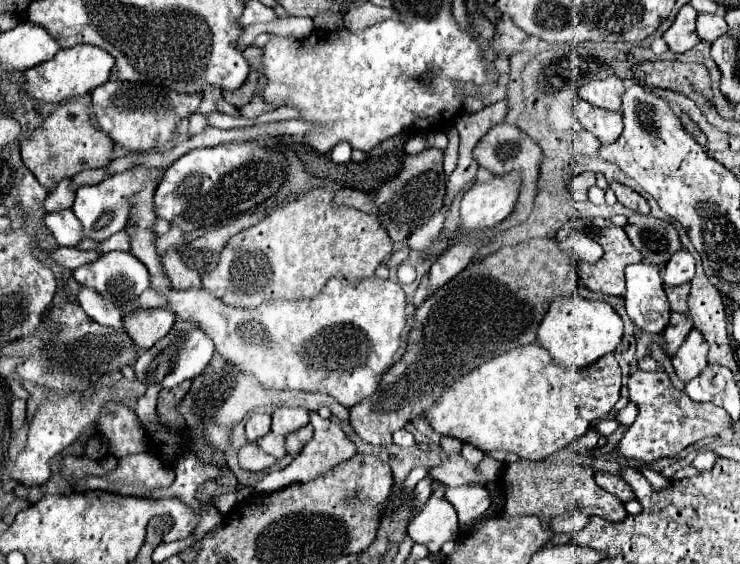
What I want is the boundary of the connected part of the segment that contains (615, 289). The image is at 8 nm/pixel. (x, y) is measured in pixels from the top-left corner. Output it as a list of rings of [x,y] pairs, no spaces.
[[[603,220],[601,244],[605,256],[595,266],[579,266],[581,282],[591,290],[607,296],[623,296],[625,292],[625,276],[623,270],[629,264],[641,262],[639,252],[635,252],[633,244],[627,240],[623,228],[607,228],[607,220]]]

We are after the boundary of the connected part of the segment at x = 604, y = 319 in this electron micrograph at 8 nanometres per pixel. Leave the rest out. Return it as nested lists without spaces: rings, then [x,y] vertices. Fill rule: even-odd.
[[[567,298],[563,302],[555,300],[537,328],[537,342],[551,354],[555,364],[561,364],[569,370],[589,368],[599,358],[613,352],[619,346],[621,336],[623,320],[611,308],[611,304],[585,298]]]

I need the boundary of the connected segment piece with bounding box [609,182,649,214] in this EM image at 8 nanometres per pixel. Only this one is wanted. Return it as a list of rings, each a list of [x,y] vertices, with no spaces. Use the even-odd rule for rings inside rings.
[[[611,182],[609,188],[615,192],[617,200],[623,206],[627,206],[627,208],[639,212],[639,214],[649,214],[649,204],[647,204],[647,200],[639,192],[635,192],[635,190],[631,190],[631,188],[623,186],[623,184],[615,184],[615,182]]]

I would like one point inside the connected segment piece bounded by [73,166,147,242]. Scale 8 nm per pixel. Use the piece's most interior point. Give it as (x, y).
(102, 209)

